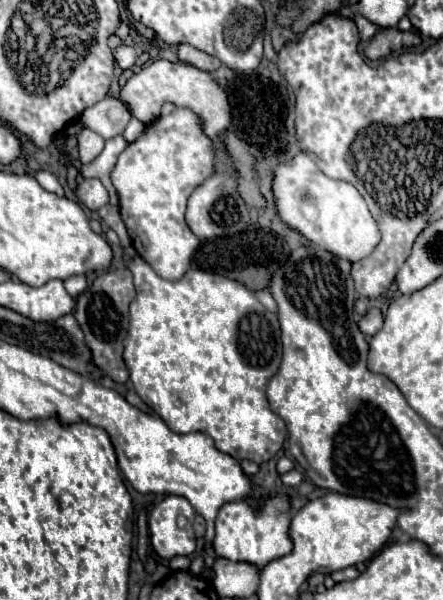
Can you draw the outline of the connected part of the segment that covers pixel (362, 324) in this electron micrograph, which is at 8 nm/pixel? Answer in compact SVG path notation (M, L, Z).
M371 308L361 320L359 320L359 330L367 336L367 338L371 338L371 336L375 336L375 332L379 332L379 328L383 326L383 314L381 314L381 310L379 308Z

